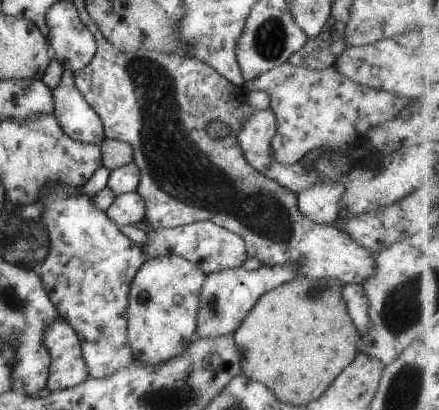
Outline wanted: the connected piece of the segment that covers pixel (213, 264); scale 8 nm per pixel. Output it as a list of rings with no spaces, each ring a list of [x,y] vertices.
[[[200,220],[185,226],[173,228],[148,228],[148,241],[140,246],[145,256],[178,256],[194,262],[207,276],[212,272],[221,272],[228,268],[239,268],[248,259],[244,240],[234,232],[212,223],[210,220]]]

